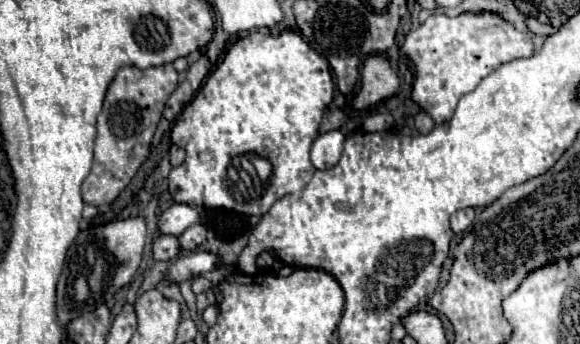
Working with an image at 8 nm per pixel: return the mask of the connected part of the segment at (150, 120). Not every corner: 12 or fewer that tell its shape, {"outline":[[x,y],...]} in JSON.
{"outline":[[173,64],[127,66],[97,116],[83,200],[111,204],[151,152]]}

